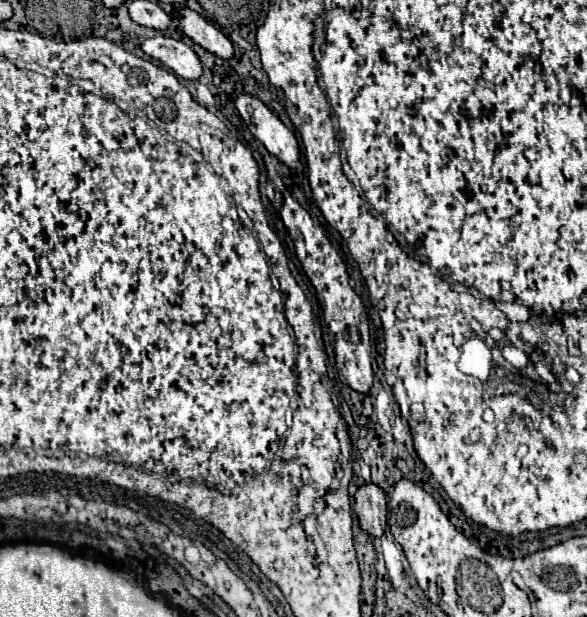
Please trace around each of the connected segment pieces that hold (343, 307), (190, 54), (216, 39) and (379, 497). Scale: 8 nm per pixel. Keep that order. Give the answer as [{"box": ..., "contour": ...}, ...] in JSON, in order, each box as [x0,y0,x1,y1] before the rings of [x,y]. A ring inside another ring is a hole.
[{"box":[281,192,373,392],"contour":[[[287,192],[281,208],[281,220],[287,226],[293,242],[297,258],[309,276],[311,284],[317,290],[317,296],[323,300],[323,318],[333,332],[335,338],[335,360],[339,372],[345,376],[347,384],[357,392],[369,392],[373,384],[373,370],[371,370],[371,340],[369,340],[369,318],[365,314],[365,306],[361,298],[355,294],[355,290],[349,286],[347,268],[337,254],[337,250],[331,246],[329,238],[323,234],[323,230],[313,226],[311,216],[299,206],[297,200]]]},{"box":[141,34,203,80],"contour":[[[157,34],[153,38],[147,38],[141,48],[147,56],[159,60],[165,68],[173,70],[173,74],[183,80],[199,80],[199,76],[203,74],[203,64],[199,56],[181,40]]]},{"box":[179,8,233,60],"contour":[[[183,8],[179,14],[181,20],[181,28],[183,32],[201,48],[205,48],[207,52],[223,58],[223,60],[231,60],[233,58],[233,44],[231,40],[213,24],[209,24],[203,16],[199,16],[197,12]]]},{"box":[353,484,387,536],"contour":[[[363,484],[355,492],[353,510],[361,528],[371,536],[383,536],[387,530],[387,504],[385,492],[377,484]]]}]

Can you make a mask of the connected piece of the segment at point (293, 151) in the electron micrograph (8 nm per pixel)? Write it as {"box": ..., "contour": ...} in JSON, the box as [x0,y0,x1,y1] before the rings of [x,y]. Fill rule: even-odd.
{"box":[235,94,299,170],"contour":[[[241,94],[235,100],[235,108],[249,132],[265,144],[269,154],[277,156],[287,168],[293,170],[299,162],[299,144],[295,134],[255,96]]]}

